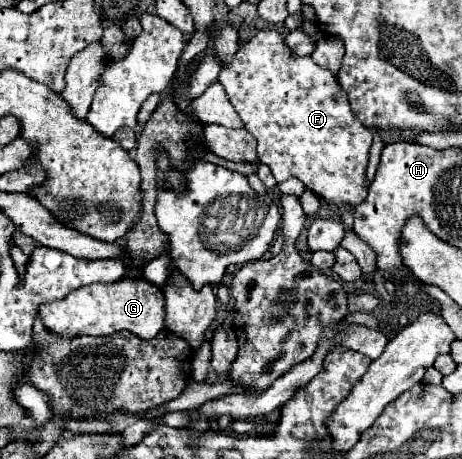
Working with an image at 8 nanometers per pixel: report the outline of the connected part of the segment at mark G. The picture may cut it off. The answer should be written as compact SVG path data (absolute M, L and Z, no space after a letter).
M123 278L113 284L89 284L83 286L71 296L63 300L55 300L41 308L41 318L45 328L51 332L73 338L77 334L91 334L91 336L109 336L119 330L129 330L143 340L151 340L157 336L163 324L163 290L145 278Z

